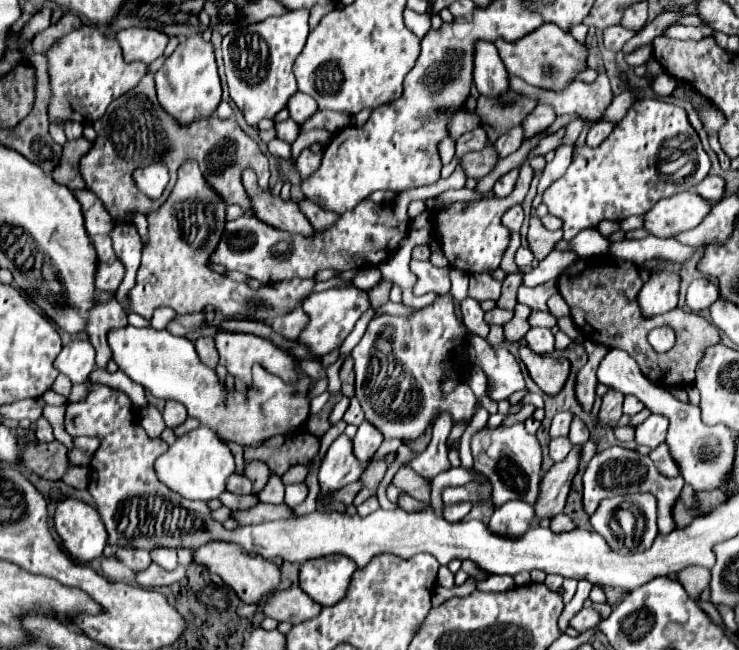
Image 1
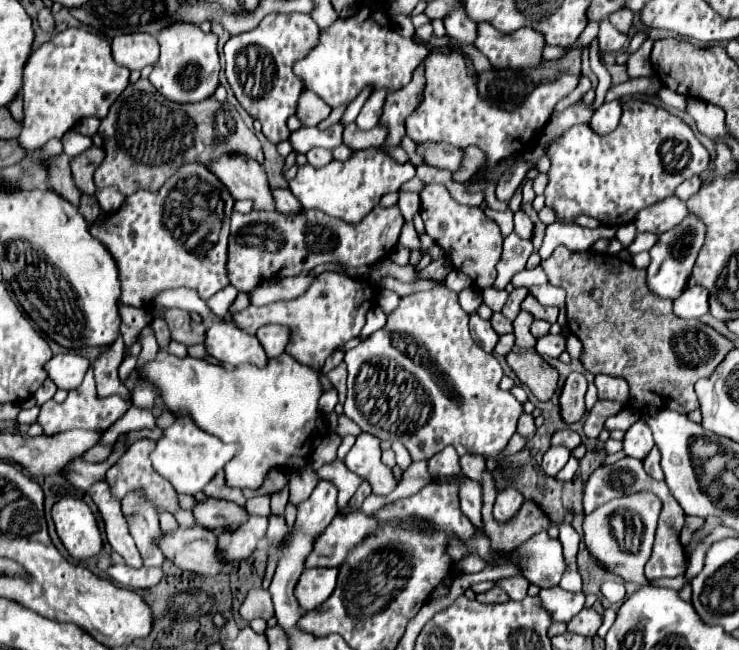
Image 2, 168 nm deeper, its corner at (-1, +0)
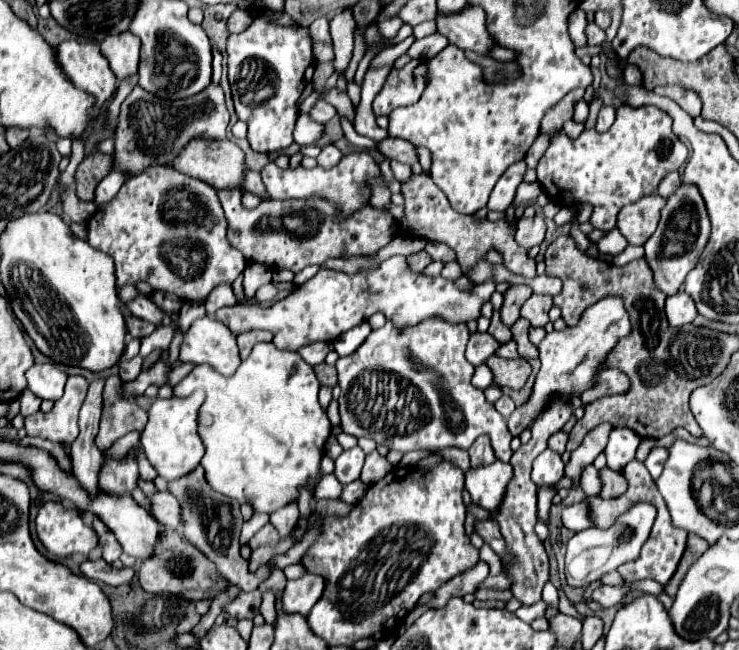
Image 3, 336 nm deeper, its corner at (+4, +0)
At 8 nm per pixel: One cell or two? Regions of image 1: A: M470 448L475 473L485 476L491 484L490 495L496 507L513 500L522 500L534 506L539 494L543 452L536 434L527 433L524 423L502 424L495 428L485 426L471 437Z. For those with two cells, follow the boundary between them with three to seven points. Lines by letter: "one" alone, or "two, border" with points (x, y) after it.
A: one

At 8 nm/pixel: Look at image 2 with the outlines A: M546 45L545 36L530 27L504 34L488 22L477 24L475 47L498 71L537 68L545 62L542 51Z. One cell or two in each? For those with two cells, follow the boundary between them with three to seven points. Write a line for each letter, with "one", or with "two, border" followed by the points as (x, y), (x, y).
A: one

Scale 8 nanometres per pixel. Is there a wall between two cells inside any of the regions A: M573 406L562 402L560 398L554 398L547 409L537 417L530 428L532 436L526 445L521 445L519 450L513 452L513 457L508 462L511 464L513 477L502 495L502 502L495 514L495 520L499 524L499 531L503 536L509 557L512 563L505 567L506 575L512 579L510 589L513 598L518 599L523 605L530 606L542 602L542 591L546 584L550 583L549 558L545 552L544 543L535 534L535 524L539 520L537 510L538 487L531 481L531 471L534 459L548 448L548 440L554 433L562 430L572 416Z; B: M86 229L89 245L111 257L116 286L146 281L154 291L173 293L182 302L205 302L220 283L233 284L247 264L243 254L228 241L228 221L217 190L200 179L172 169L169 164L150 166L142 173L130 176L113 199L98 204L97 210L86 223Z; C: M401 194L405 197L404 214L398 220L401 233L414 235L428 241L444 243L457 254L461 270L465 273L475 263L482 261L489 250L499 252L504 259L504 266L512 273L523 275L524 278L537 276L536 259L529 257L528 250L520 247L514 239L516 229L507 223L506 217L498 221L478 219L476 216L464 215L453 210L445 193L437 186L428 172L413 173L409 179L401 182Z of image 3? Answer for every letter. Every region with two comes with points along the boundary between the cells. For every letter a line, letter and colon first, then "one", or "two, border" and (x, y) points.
A: one
B: one
C: one

